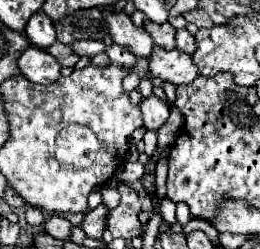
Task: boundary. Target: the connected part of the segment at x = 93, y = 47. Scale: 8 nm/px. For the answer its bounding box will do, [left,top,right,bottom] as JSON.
[72,40,106,58]

